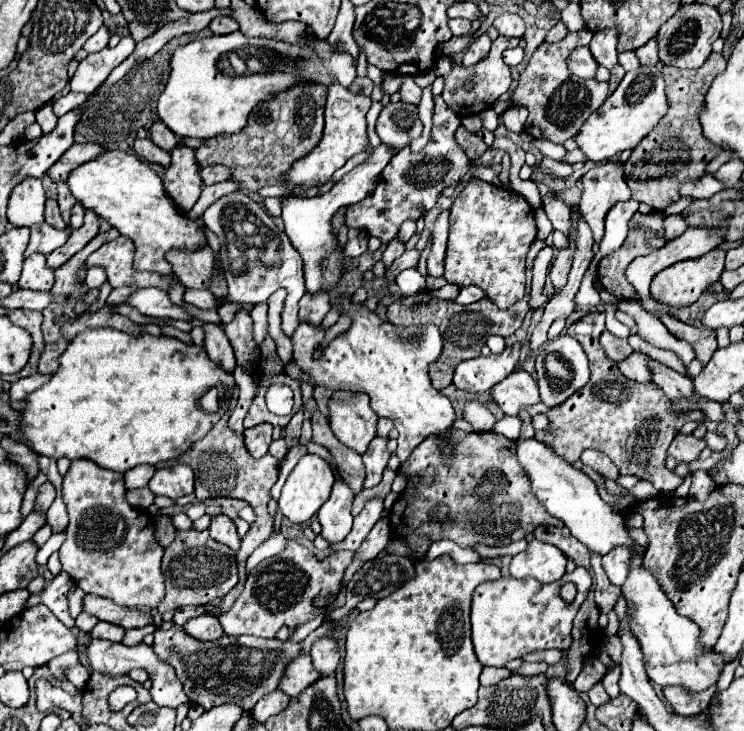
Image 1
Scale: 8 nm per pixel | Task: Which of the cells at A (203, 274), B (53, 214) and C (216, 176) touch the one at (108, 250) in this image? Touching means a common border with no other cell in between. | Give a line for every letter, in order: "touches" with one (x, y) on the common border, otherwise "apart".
A: touches (177, 276)
B: apart
C: apart

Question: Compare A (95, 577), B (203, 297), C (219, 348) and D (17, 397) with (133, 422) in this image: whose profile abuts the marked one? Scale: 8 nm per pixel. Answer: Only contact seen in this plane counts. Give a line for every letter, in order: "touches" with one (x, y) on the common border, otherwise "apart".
A: touches (99, 465)
B: apart
C: touches (214, 360)
D: touches (33, 391)

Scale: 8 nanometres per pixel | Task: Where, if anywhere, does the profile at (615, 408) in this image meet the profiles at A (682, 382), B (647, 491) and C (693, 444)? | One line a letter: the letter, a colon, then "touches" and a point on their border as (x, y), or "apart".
A: touches (662, 390)
B: touches (653, 485)
C: touches (670, 444)

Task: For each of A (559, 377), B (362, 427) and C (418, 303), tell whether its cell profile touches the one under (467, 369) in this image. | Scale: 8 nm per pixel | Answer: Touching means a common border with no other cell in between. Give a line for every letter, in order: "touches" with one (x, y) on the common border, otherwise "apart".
A: apart
B: apart
C: touches (459, 363)

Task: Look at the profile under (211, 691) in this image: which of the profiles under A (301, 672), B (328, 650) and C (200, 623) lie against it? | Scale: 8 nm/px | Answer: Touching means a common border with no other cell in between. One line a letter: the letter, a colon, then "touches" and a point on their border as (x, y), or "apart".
A: touches (288, 664)
B: touches (319, 639)
C: touches (199, 639)

